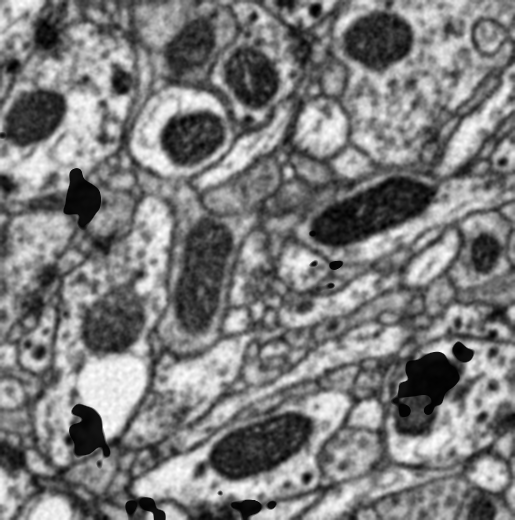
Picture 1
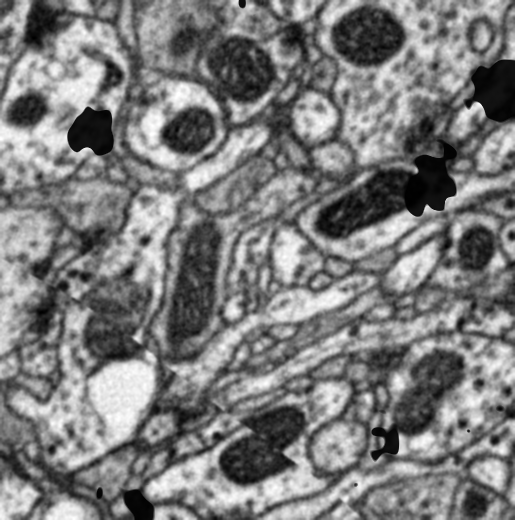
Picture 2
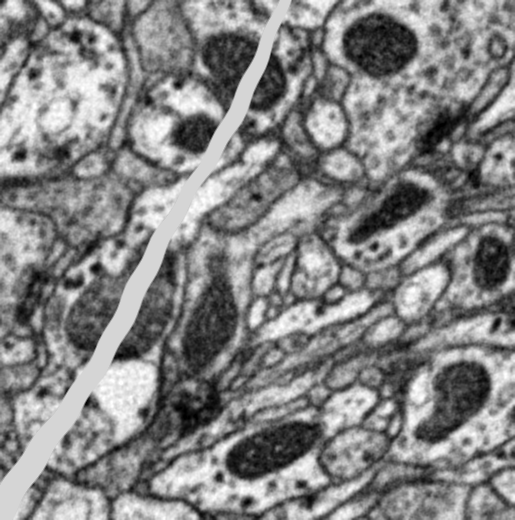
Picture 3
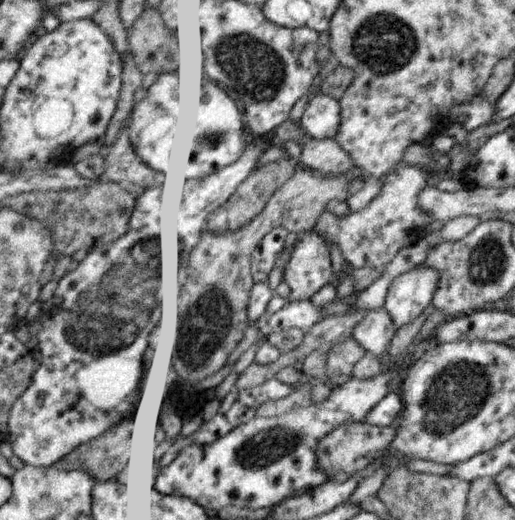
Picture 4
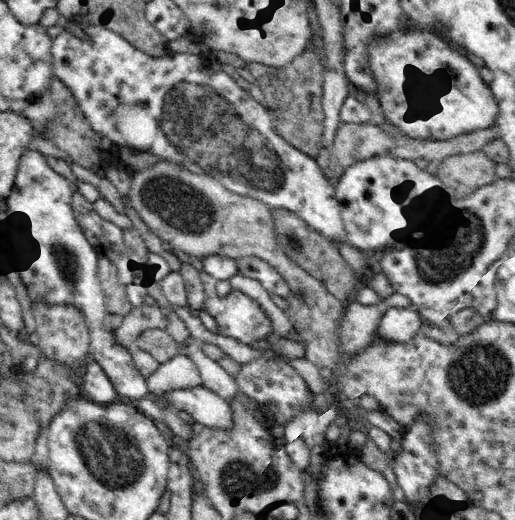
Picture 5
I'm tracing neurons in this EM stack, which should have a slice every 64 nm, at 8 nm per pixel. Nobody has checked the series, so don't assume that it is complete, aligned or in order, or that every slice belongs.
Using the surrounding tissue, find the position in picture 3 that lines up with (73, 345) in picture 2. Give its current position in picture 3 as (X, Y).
(59, 336)

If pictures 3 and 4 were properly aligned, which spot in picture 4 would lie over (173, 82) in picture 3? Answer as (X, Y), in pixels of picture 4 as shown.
(171, 85)

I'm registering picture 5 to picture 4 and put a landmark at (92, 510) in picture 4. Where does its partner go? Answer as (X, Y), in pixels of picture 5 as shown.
(3, 107)

